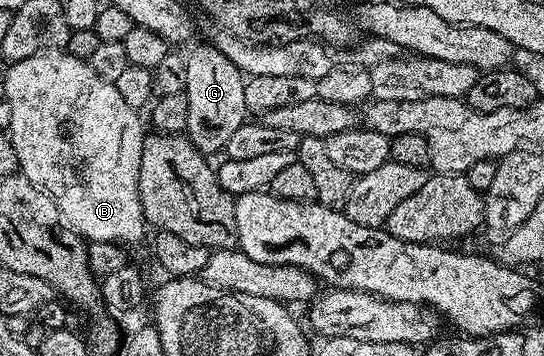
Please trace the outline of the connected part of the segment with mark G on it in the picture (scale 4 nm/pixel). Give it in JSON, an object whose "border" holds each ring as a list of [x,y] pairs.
{"border":[[[206,43],[187,54],[186,85],[187,125],[185,134],[205,155],[221,152],[231,134],[247,122],[248,106],[245,99],[243,72],[213,44]]]}

